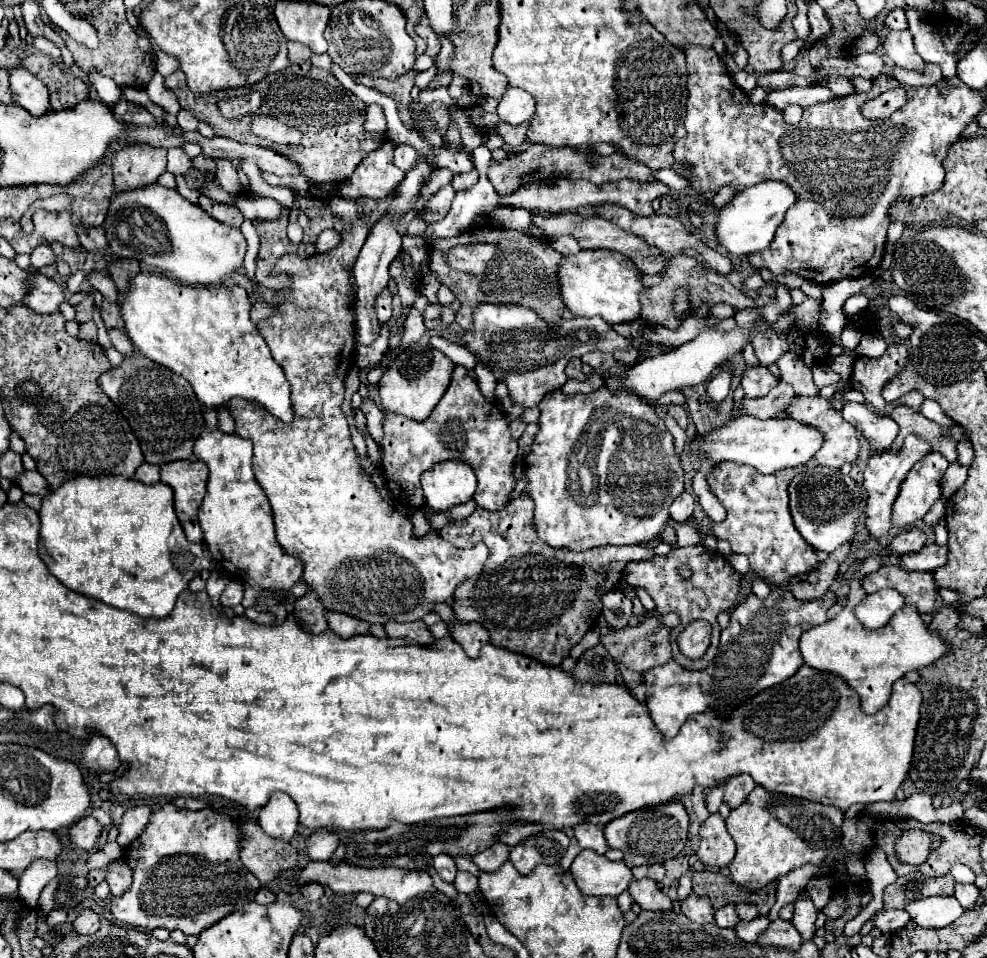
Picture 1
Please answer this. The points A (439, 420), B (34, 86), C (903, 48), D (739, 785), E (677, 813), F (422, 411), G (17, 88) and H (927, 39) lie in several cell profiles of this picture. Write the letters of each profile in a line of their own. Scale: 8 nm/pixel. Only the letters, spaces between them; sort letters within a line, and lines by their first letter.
A
B G
C
D
E
F
H

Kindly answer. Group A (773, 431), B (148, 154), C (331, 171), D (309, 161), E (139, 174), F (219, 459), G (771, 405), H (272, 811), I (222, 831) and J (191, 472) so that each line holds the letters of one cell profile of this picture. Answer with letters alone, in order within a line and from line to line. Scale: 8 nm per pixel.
A
B E
C D
F
G
H
I
J

